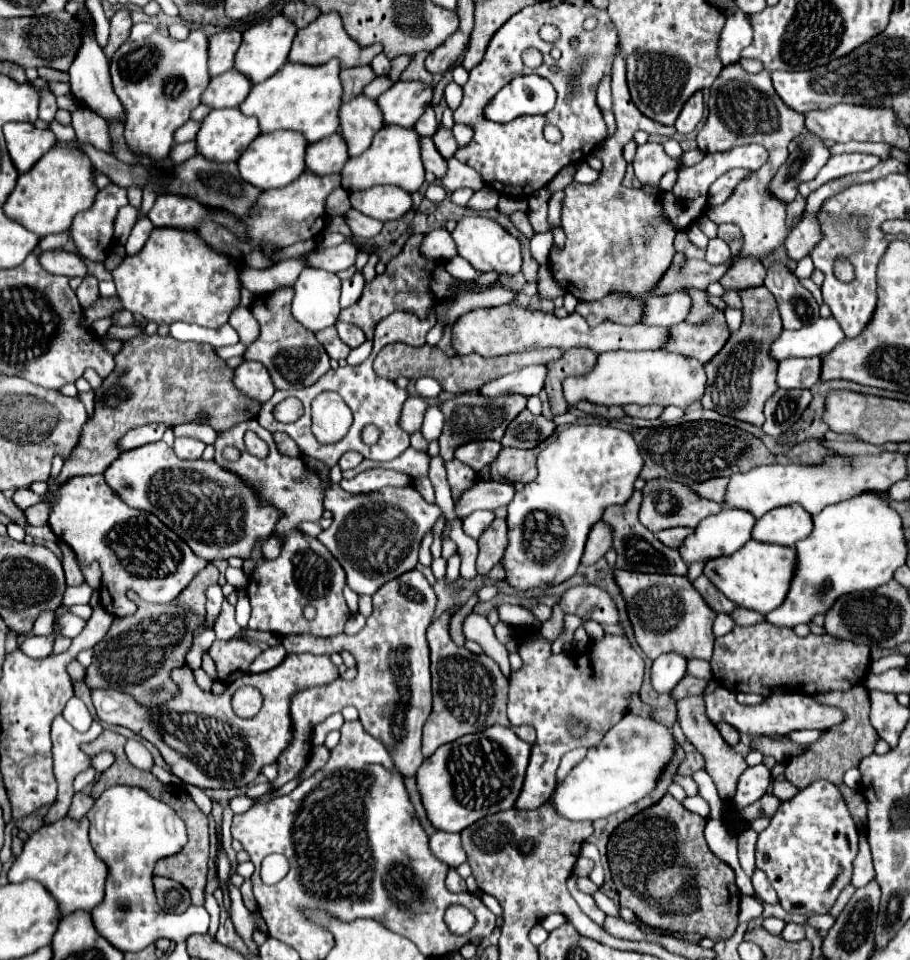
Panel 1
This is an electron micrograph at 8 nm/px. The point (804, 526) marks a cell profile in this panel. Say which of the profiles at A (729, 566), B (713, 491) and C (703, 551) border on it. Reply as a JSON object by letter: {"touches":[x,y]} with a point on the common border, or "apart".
{"A":{"touches":[772,543]},"B":"apart","C":{"touches":[752,528]}}

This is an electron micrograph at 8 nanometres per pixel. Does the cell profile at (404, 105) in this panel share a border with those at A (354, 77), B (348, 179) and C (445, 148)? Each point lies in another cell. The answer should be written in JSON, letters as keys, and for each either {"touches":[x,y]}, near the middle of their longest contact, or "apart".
{"A":"apart","B":{"touches":[399,126]},"C":"apart"}

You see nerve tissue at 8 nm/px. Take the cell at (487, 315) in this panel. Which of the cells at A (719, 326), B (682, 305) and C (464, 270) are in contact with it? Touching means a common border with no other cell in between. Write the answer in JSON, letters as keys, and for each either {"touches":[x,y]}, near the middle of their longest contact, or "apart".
{"A":{"touches":[668,337]},"B":{"touches":[653,325]},"C":"apart"}

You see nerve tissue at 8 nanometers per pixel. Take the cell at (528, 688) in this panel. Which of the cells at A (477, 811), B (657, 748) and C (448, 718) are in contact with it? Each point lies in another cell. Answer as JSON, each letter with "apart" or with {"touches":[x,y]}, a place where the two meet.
{"A":{"touches":[524,776]},"B":{"touches":[608,731]},"C":{"touches":[507,705]}}

